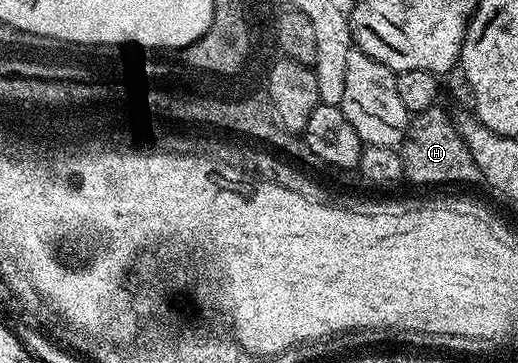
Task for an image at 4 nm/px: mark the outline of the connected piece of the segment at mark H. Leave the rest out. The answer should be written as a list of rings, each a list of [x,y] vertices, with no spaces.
[[[433,107],[415,114],[408,122],[408,130],[398,152],[404,164],[405,178],[416,185],[452,185],[455,181],[481,180],[478,163],[470,155],[464,137],[456,129],[456,122],[441,107]]]

